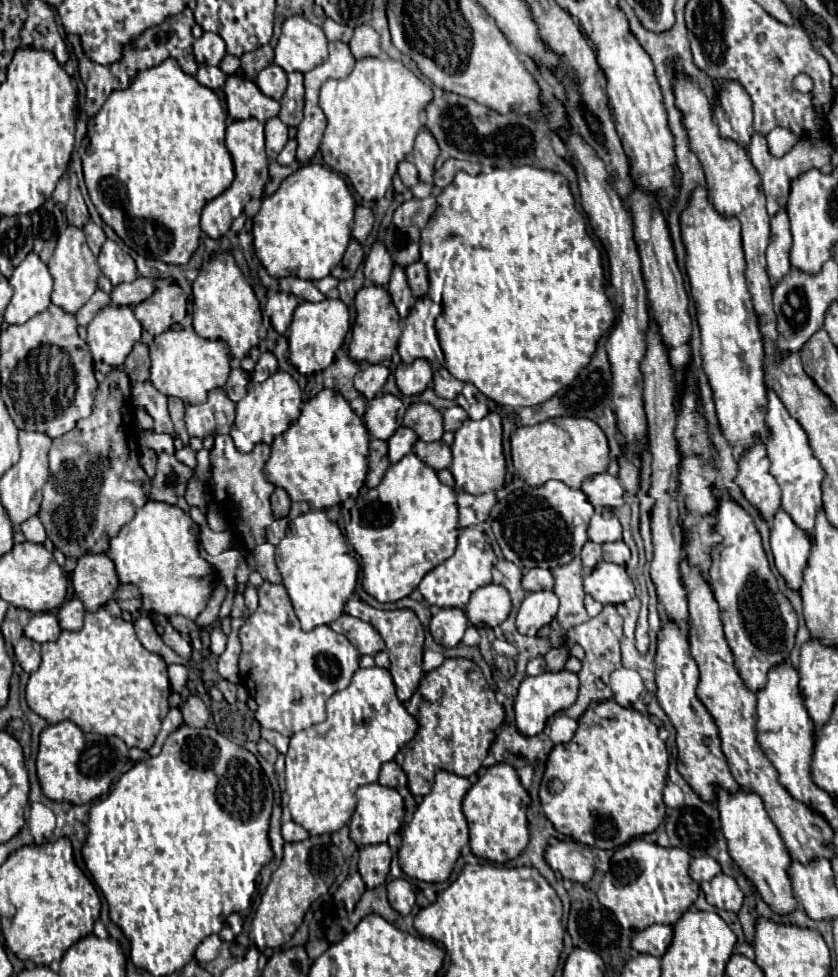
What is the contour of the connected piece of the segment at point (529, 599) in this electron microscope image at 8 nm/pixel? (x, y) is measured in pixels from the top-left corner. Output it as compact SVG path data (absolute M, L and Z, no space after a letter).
M554 591L528 593L518 609L516 627L522 635L536 635L540 627L548 625L558 611L558 597Z

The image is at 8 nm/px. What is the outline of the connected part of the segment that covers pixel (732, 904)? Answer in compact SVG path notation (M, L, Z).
M720 873L710 881L710 891L706 895L706 901L716 909L736 913L742 907L742 899L744 895L732 877Z

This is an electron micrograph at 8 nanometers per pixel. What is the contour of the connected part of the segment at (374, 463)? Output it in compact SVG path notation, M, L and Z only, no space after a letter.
M370 439L370 455L368 455L368 477L366 477L366 487L376 487L386 469L390 467L388 461L388 443L380 439Z

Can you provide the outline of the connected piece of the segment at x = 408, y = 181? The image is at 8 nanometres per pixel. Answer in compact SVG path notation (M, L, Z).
M402 161L398 165L398 175L402 179L402 183L406 187L414 187L418 183L418 171L416 171L416 165L410 163L410 161Z

